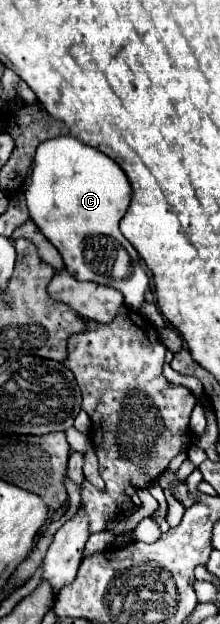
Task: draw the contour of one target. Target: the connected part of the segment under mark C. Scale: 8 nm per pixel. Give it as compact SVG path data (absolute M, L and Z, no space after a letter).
M74 136L52 138L38 146L34 162L32 162L30 184L26 188L26 202L28 202L30 218L34 220L38 230L62 254L66 270L76 280L88 280L88 282L112 286L124 294L128 308L138 310L144 302L144 292L148 288L148 276L146 276L146 270L142 266L138 252L118 230L118 224L128 210L130 198L132 198L132 186L124 170L112 158L104 156L100 150L82 144Z

